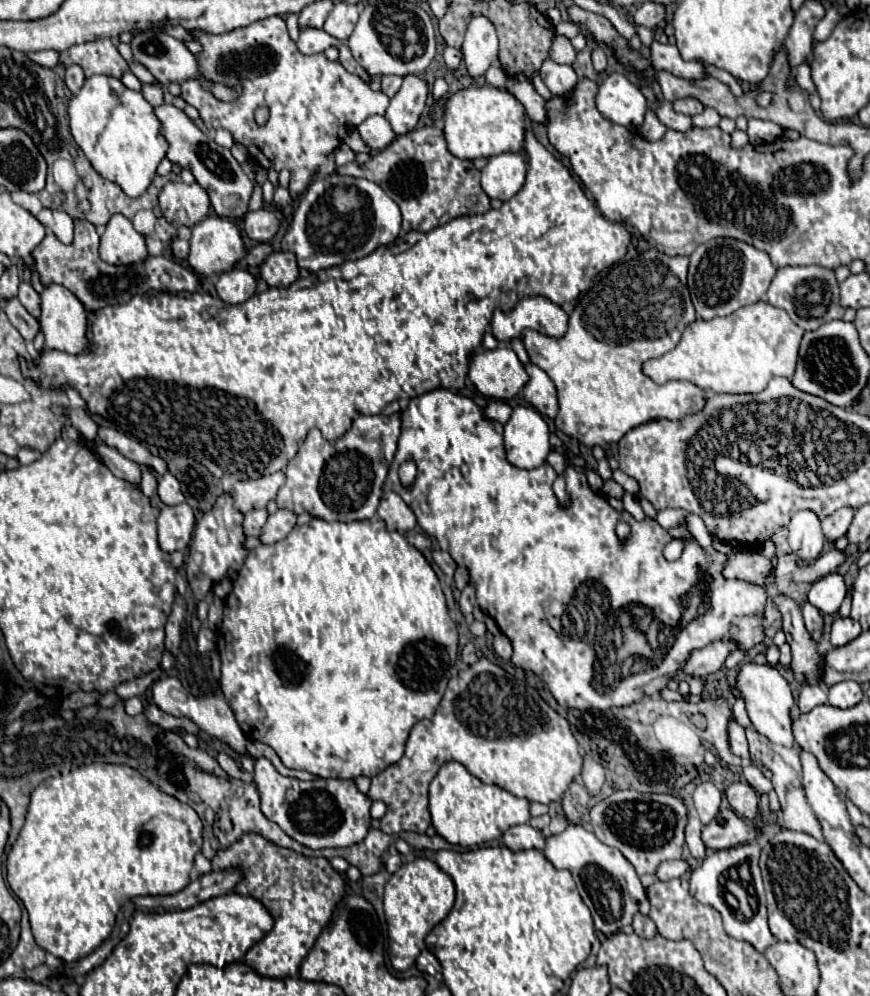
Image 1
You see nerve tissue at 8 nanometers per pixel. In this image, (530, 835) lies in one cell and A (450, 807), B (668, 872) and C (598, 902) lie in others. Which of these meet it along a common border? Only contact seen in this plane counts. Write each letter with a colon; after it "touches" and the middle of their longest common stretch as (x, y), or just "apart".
A: touches (512, 825)
B: apart
C: touches (543, 841)

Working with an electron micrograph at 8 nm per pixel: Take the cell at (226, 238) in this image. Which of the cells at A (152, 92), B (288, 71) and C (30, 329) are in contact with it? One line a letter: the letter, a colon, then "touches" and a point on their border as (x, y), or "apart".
A: apart
B: apart
C: apart

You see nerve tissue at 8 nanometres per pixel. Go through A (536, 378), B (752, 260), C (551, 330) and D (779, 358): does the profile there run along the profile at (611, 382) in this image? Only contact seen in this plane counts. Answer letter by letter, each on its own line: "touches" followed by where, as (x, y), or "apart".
A: touches (552, 383)
B: touches (688, 288)
C: touches (547, 335)
D: touches (665, 353)

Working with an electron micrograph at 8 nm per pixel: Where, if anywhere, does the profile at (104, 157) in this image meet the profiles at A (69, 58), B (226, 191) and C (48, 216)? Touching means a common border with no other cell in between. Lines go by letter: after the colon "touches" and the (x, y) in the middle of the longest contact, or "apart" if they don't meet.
A: touches (104, 75)
B: touches (162, 131)
C: apart

